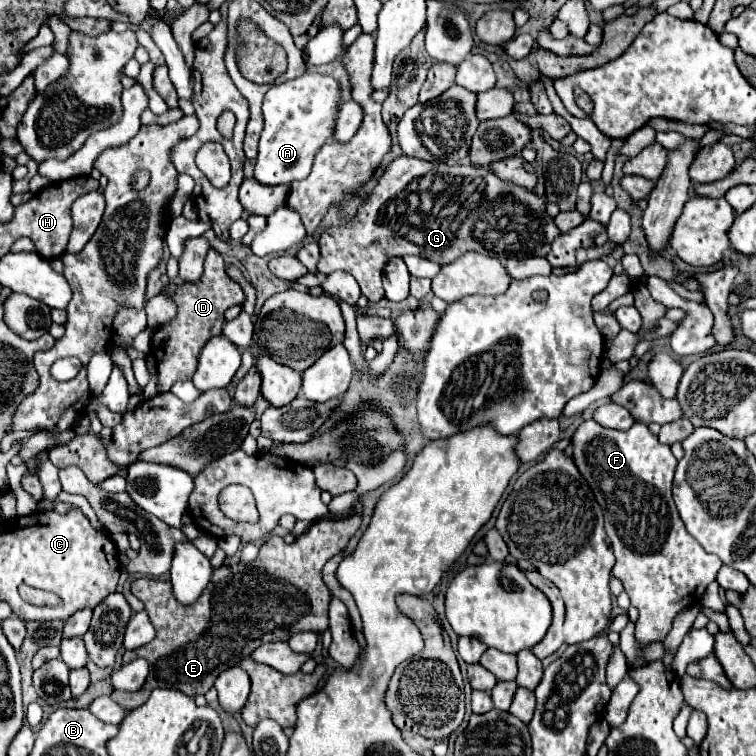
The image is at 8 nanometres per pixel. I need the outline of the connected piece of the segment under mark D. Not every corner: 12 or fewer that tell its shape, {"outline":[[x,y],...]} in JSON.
{"outline":[[210,248],[202,282],[180,284],[178,316],[154,330],[160,392],[192,378],[202,346],[244,292]]}

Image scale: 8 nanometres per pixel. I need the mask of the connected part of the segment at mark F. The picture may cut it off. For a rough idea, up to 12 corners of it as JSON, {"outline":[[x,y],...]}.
{"outline":[[586,420],[574,462],[604,512],[636,640],[662,642],[720,558],[672,500],[644,424]]}

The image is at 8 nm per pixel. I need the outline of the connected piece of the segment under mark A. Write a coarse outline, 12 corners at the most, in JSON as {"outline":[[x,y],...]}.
{"outline":[[338,82],[274,84],[254,180],[304,180],[332,138]]}

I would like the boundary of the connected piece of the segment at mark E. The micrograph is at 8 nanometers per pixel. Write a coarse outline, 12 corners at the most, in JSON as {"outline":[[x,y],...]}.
{"outline":[[362,514],[320,518],[254,562],[216,568],[200,600],[134,580],[156,628],[140,690],[194,698],[260,644],[328,628],[322,566]]}

